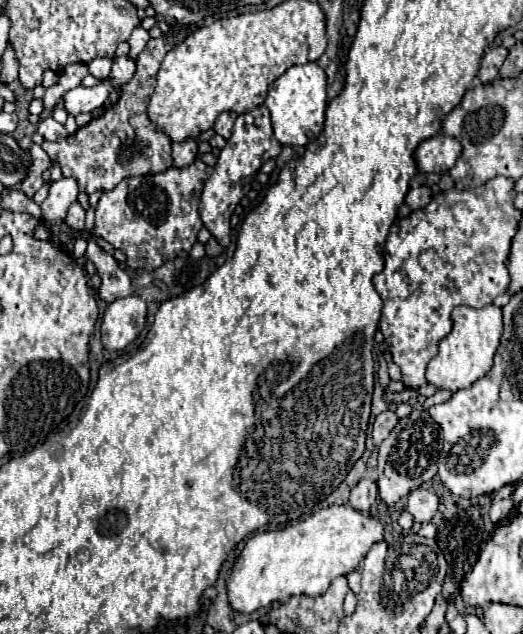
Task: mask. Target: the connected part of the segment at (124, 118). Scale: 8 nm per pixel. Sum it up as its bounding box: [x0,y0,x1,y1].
[41,30,193,194]

